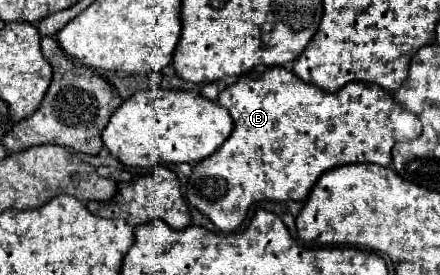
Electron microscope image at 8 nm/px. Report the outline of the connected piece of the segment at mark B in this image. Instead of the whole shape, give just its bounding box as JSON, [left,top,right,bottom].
[186,68,422,232]

